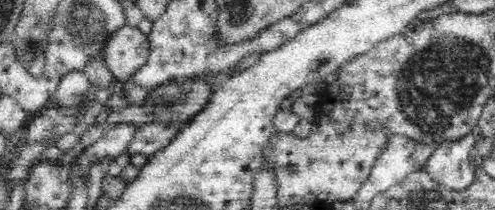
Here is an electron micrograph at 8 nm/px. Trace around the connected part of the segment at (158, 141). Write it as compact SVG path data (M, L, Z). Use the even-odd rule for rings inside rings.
M160 122L143 124L136 131L134 139L130 141L131 145L128 145L127 153L131 156L136 155L136 153L142 153L142 155L151 157L168 147L176 135L177 129L167 127L166 124Z

